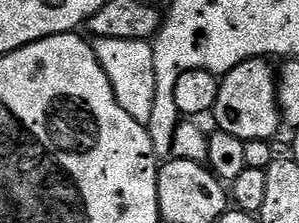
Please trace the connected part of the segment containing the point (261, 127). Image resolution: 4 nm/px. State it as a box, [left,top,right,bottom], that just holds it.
[212,58,280,140]

